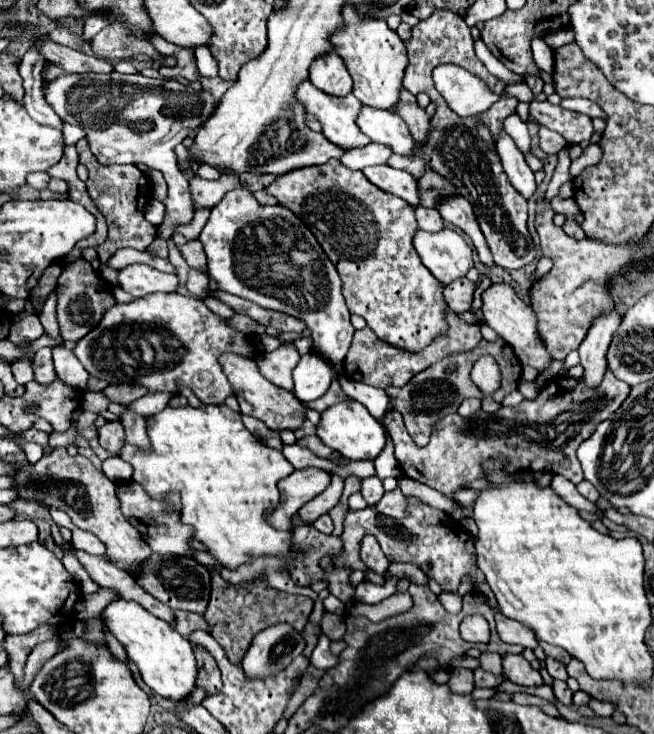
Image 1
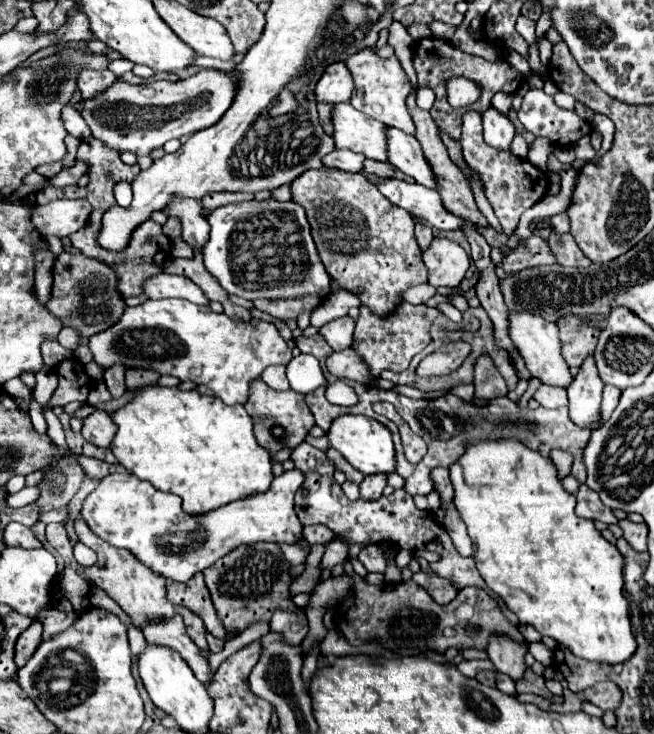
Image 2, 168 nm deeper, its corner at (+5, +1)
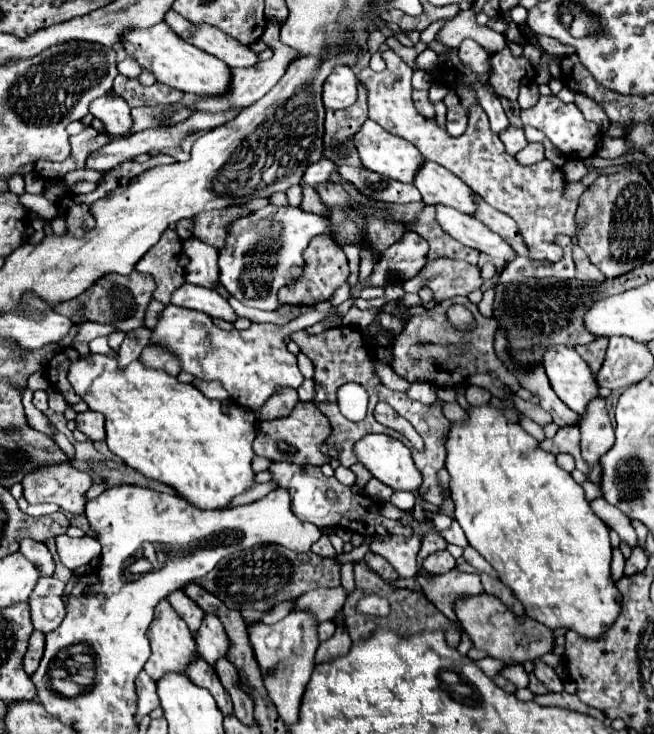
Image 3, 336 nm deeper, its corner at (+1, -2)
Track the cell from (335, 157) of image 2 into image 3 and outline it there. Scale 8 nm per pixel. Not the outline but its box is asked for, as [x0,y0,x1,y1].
[304,159,336,187]

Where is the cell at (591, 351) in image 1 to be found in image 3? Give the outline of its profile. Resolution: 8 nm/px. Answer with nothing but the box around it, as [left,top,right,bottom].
[580,399,614,487]

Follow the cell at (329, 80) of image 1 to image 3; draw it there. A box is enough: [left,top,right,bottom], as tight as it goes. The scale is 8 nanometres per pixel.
[324,65,358,109]

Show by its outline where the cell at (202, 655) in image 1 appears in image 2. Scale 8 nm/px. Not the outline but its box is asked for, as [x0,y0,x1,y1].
[176,606,210,656]

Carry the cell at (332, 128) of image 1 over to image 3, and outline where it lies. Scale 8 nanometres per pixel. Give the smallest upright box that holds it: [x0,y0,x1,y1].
[354,121,424,183]

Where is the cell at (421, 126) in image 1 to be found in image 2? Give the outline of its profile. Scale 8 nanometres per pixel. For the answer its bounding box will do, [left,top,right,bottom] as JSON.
[406,92,488,228]

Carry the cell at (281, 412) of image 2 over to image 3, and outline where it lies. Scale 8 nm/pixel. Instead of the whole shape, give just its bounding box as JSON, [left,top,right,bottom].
[254,403,332,465]

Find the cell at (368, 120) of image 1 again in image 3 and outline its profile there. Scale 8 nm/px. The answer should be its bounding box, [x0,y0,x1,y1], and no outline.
[414,161,476,215]

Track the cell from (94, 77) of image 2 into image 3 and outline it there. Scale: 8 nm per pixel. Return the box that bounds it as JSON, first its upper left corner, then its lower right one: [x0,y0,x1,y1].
[90,93,132,139]

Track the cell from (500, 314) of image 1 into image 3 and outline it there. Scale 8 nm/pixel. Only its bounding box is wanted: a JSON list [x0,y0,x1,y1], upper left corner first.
[544,347,600,415]

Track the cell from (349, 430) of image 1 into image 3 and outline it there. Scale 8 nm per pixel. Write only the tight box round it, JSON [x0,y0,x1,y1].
[356,435,422,491]

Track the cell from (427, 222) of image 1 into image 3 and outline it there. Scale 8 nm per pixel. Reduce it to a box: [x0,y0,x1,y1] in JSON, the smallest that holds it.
[352,233,428,299]

